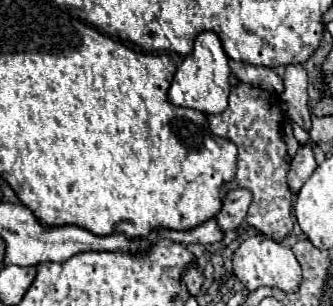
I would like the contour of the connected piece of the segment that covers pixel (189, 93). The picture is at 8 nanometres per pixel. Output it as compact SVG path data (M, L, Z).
M201 32L195 40L193 52L177 68L175 78L169 88L169 102L175 106L187 106L203 114L221 114L227 106L229 96L229 58L221 46L221 40L215 32Z

